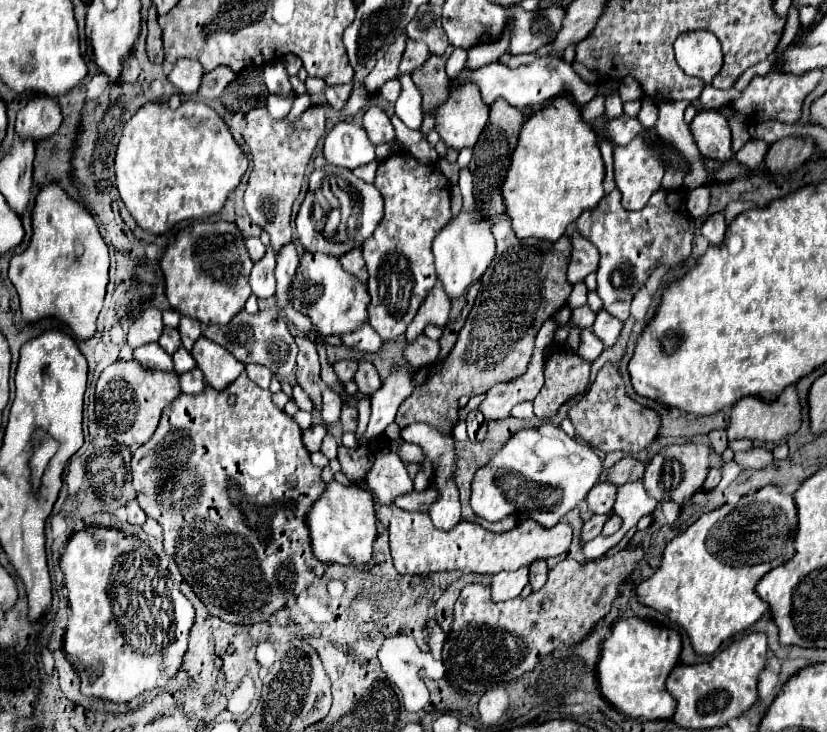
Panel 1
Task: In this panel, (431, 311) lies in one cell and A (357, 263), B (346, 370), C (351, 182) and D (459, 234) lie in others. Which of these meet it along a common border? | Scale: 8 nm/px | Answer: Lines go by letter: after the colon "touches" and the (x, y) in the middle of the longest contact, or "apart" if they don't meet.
A: apart
B: apart
C: apart
D: touches (444, 290)

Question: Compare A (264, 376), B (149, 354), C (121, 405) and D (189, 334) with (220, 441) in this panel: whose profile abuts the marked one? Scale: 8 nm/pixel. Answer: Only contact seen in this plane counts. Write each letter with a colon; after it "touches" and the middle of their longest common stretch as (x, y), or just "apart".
A: touches (254, 381)
B: apart
C: touches (159, 421)
D: apart

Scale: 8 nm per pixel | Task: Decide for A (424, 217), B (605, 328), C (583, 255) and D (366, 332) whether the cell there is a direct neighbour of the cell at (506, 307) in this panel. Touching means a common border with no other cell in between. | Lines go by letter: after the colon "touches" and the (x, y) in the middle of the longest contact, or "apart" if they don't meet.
A: apart
B: apart
C: touches (569, 260)
D: apart

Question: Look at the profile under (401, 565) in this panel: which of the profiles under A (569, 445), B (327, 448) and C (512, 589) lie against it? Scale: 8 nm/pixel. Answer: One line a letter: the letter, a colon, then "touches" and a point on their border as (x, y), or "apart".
A: touches (540, 523)
B: apart
C: touches (515, 570)

